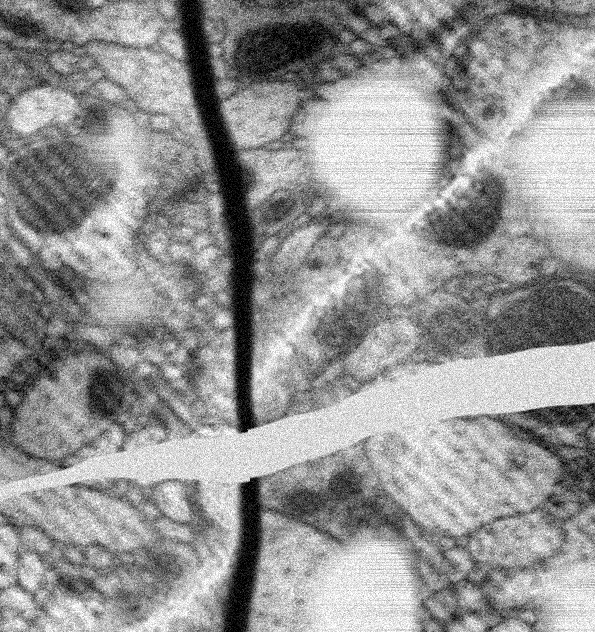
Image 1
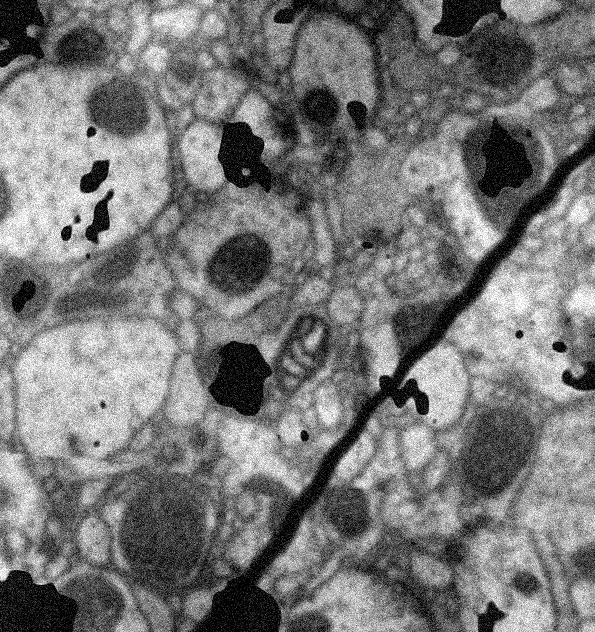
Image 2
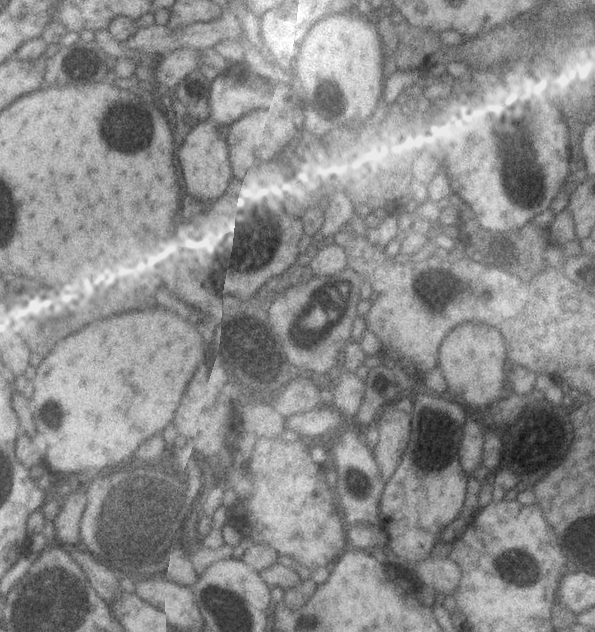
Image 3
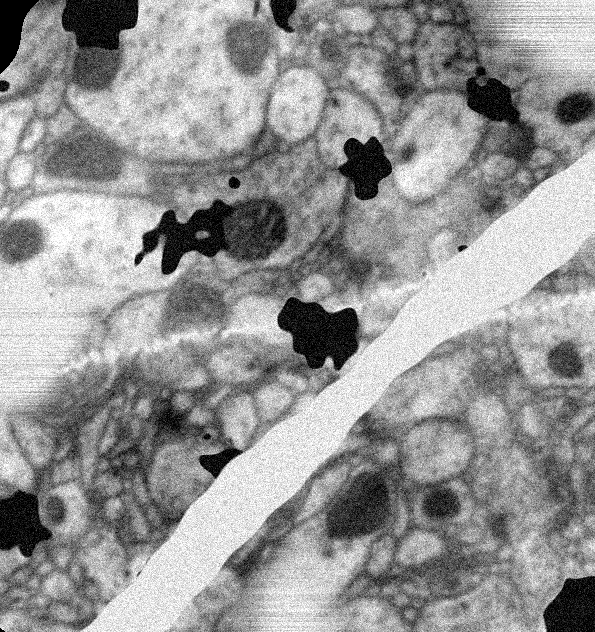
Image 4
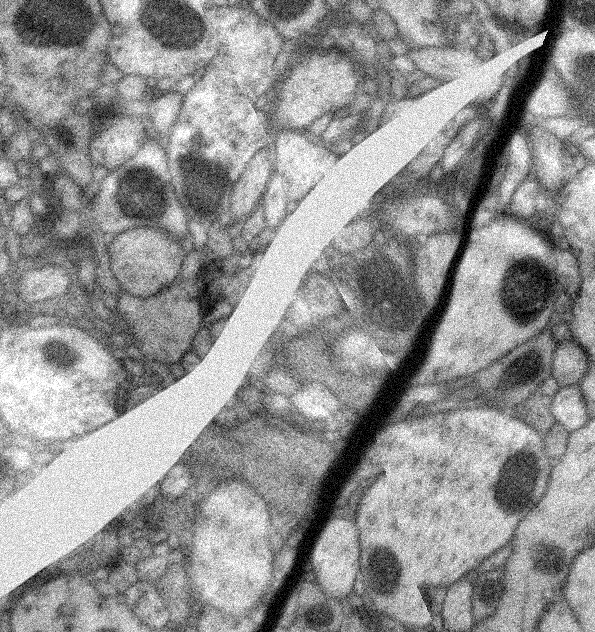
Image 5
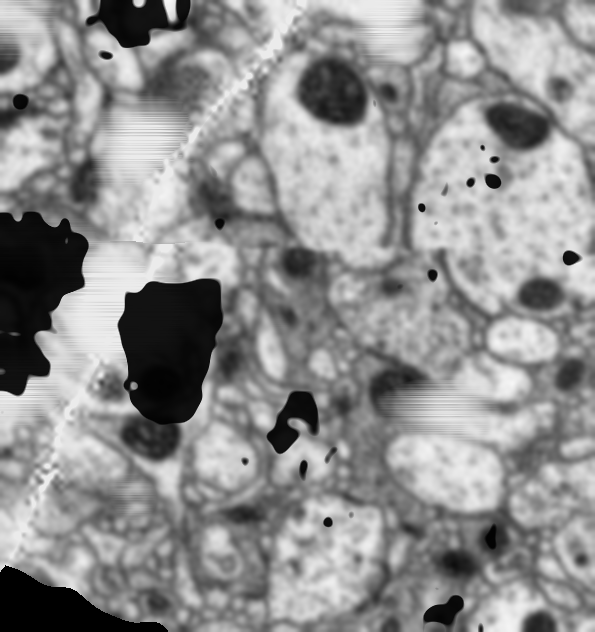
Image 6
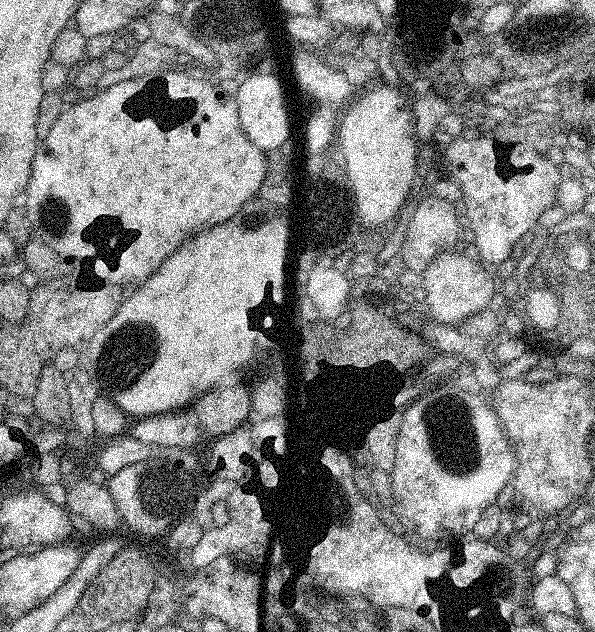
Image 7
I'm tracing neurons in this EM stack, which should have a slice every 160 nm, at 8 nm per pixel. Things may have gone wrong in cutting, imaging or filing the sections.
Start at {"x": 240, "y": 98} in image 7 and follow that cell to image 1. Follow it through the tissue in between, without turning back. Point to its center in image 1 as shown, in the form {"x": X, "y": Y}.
{"x": 230, "y": 499}

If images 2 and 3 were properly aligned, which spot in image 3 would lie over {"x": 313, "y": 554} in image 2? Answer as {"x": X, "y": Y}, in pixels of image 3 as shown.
{"x": 324, "y": 549}

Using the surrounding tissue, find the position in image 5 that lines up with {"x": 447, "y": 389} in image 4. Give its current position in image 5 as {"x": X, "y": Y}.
{"x": 168, "y": 308}

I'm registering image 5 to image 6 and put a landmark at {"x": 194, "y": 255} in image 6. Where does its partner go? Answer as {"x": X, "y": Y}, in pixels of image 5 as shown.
{"x": 312, "y": 157}

